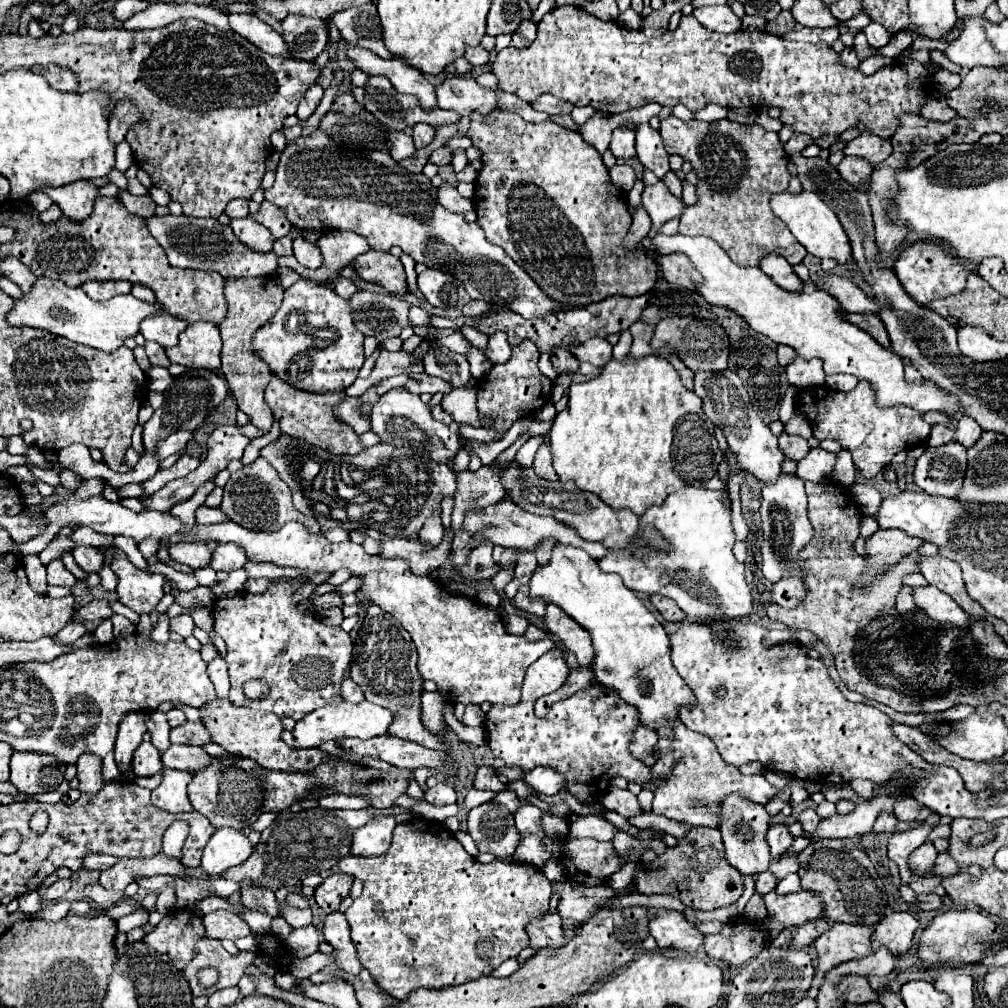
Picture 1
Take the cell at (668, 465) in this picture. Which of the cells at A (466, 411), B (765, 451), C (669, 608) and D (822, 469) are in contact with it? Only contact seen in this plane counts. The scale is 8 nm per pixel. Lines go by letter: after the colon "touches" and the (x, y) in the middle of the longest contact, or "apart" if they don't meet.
A: apart
B: touches (703, 409)
C: apart
D: apart

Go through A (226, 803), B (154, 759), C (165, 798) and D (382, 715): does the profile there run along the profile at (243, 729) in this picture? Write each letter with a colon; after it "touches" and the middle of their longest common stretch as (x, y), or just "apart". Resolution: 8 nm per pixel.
A: touches (278, 770)
B: apart
C: apart
D: touches (305, 748)

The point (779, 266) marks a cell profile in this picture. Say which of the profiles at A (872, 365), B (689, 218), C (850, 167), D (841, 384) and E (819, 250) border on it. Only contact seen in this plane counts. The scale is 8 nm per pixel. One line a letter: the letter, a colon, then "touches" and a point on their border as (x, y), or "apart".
A: touches (779, 285)
B: touches (778, 255)
C: apart
D: apart
E: apart

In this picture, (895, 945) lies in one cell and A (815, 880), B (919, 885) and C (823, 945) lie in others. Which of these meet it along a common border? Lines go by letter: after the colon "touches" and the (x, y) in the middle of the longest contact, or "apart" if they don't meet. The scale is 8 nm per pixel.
A: touches (881, 919)
B: apart
C: touches (871, 939)

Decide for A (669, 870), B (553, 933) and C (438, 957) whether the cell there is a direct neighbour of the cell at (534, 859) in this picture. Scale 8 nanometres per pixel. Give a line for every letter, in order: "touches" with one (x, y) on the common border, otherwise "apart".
A: apart
B: apart
C: touches (527, 864)

